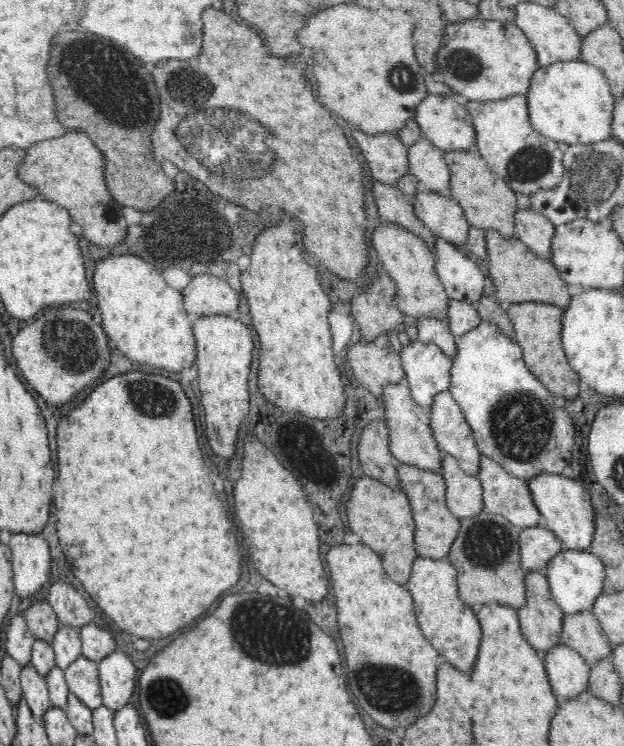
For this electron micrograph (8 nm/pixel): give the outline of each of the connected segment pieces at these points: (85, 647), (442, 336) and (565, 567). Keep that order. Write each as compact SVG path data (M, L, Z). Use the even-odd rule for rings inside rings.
M94 621L80 628L80 638L82 655L94 663L102 662L108 655L114 654L118 646L112 634Z
M435 317L417 318L418 340L423 344L433 343L442 349L442 353L450 359L456 354L455 336L452 334L448 322L440 321Z
M562 549L552 556L545 565L544 573L549 581L549 594L564 613L576 613L582 609L592 611L593 601L604 585L604 563L588 551L580 552L576 549Z

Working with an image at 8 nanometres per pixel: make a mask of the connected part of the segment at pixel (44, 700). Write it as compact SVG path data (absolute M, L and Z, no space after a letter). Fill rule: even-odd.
M27 662L20 673L21 689L23 697L28 703L28 708L32 711L33 718L41 721L42 716L48 712L51 706L50 691L47 682L31 662Z

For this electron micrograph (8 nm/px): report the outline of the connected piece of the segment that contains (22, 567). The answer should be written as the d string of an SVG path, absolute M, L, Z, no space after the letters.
M10 536L13 584L20 598L32 598L50 580L50 549L42 536Z

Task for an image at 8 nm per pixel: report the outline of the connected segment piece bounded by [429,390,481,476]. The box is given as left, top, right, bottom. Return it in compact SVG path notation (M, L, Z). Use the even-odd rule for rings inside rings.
M449 390L438 392L433 397L429 426L437 447L453 456L464 472L477 476L481 452L473 438L472 428Z

